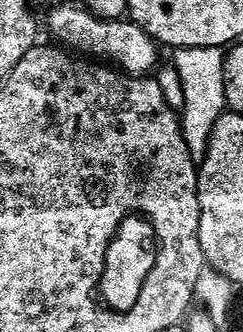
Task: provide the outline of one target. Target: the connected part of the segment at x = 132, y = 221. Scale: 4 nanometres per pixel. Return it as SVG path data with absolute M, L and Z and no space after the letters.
M132 215L122 221L106 253L106 265L100 281L99 295L102 302L116 314L134 312L144 287L148 286L149 273L155 269L158 241L150 220Z

